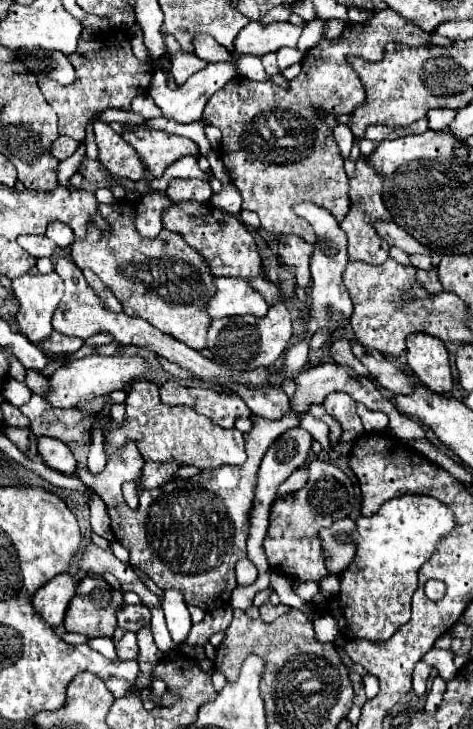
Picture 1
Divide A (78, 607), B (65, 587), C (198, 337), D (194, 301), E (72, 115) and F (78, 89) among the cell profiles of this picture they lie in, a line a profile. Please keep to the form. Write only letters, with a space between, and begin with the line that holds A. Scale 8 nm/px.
A
B
C D
E F

